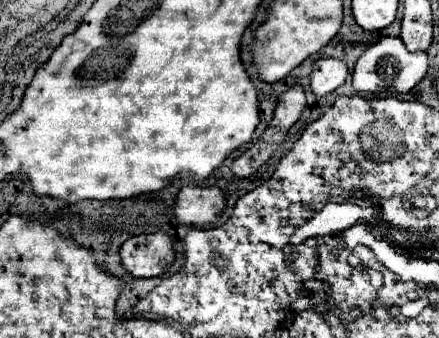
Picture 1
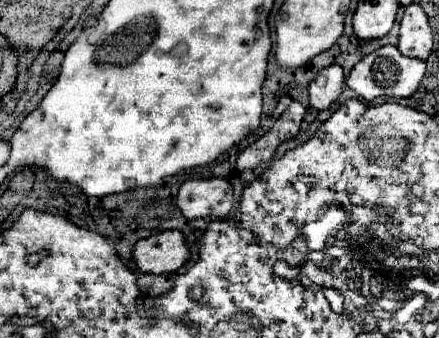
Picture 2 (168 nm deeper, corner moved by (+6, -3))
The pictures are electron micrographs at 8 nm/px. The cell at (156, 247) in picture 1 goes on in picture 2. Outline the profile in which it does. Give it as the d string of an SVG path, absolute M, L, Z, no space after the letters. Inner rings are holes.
M166 230L150 238L140 240L134 246L134 264L140 272L166 274L178 270L190 260L190 248L186 246L180 230Z

